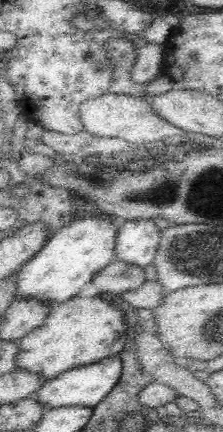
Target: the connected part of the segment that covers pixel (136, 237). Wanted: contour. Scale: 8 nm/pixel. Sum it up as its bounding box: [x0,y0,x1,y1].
[114,219,160,268]

